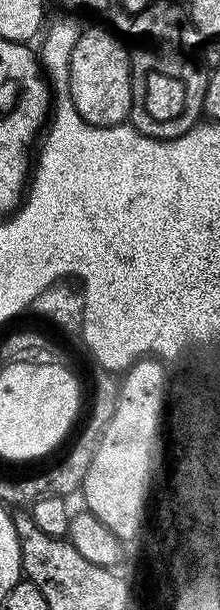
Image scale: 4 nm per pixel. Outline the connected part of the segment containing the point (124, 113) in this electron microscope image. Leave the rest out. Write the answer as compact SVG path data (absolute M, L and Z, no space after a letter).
M102 26L83 29L76 40L76 48L72 48L69 96L76 112L89 126L123 125L130 117L132 104L127 43Z

